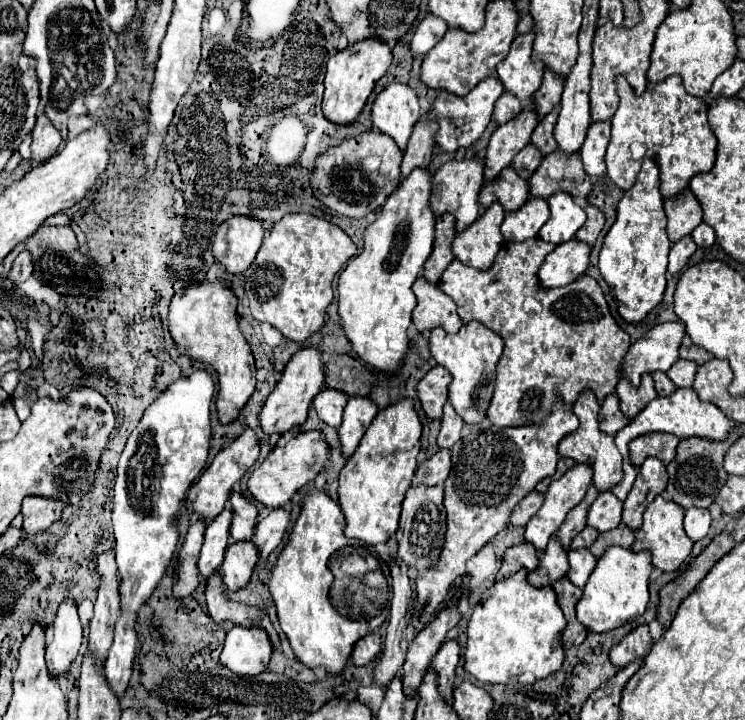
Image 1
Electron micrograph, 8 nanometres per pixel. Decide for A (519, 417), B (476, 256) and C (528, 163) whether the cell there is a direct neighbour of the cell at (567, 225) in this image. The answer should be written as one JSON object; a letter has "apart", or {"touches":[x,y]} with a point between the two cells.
{"A":{"touches":[545,241]},"B":"apart","C":"apart"}

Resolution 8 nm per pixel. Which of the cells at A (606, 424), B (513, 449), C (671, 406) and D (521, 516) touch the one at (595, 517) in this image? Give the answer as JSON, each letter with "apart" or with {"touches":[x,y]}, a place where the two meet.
{"A":"apart","B":"apart","C":{"touches":[616,496]},"D":"apart"}

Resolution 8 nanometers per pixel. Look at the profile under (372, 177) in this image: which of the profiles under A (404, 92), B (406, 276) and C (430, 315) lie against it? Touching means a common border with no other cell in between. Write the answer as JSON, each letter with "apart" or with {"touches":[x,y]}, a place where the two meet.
{"A":{"touches":[390,137]},"B":{"touches":[398,182]},"C":"apart"}

